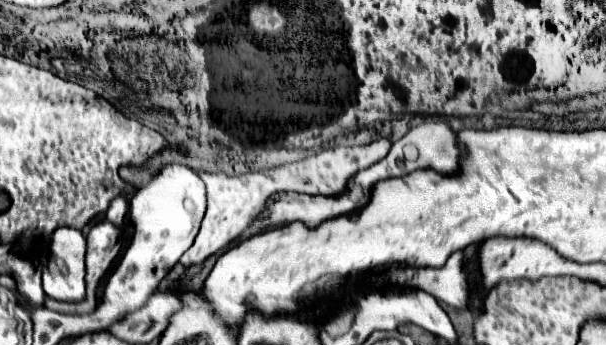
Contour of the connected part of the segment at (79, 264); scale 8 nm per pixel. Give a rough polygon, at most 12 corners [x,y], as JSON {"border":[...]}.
{"border":[[71,227],[51,233],[43,291],[65,303],[85,299],[86,244]]}

